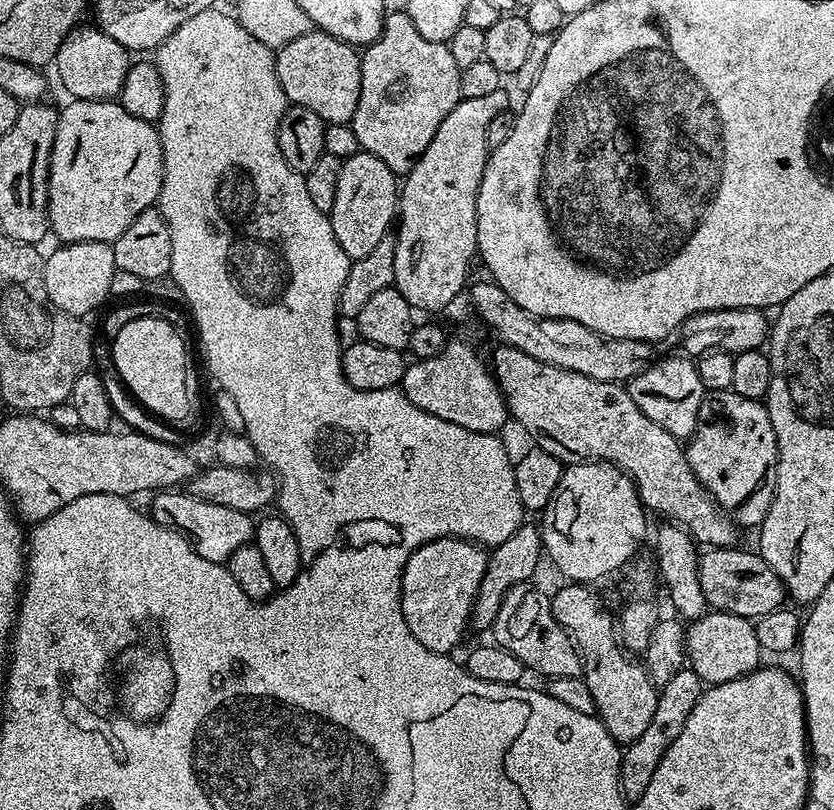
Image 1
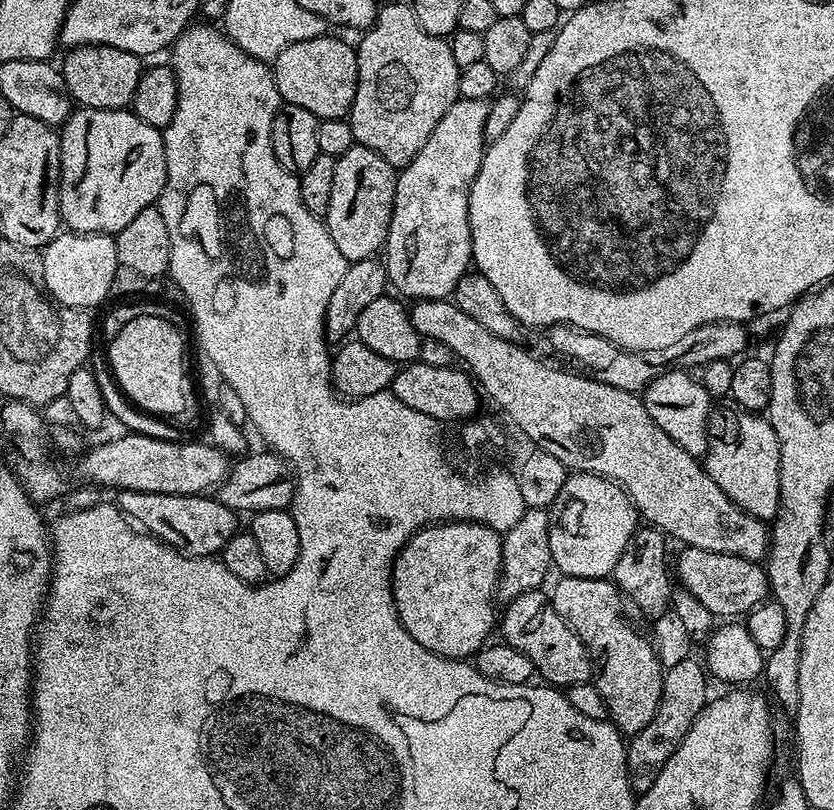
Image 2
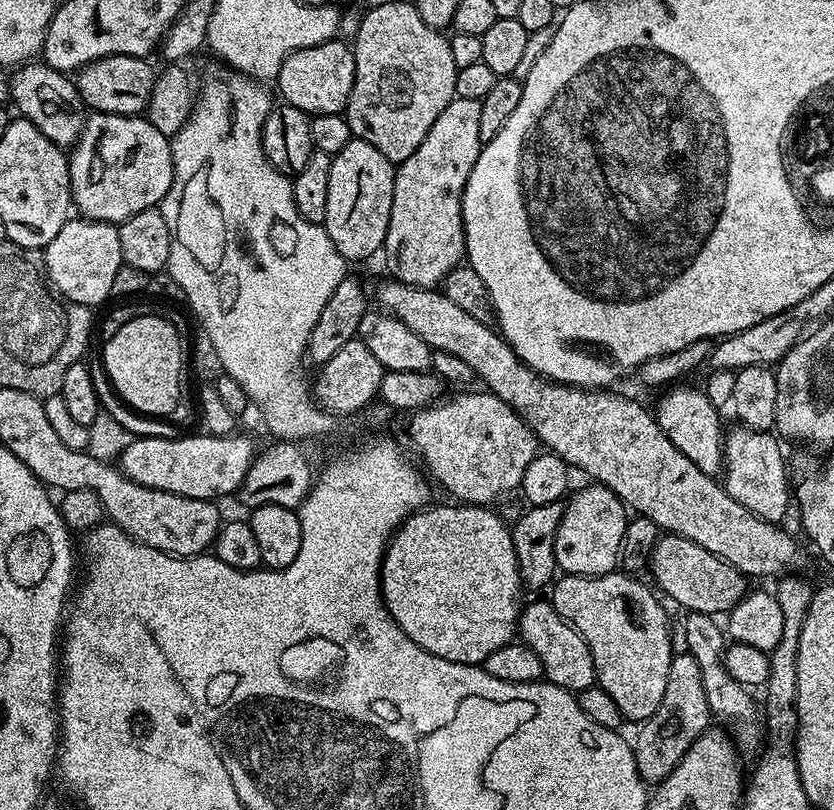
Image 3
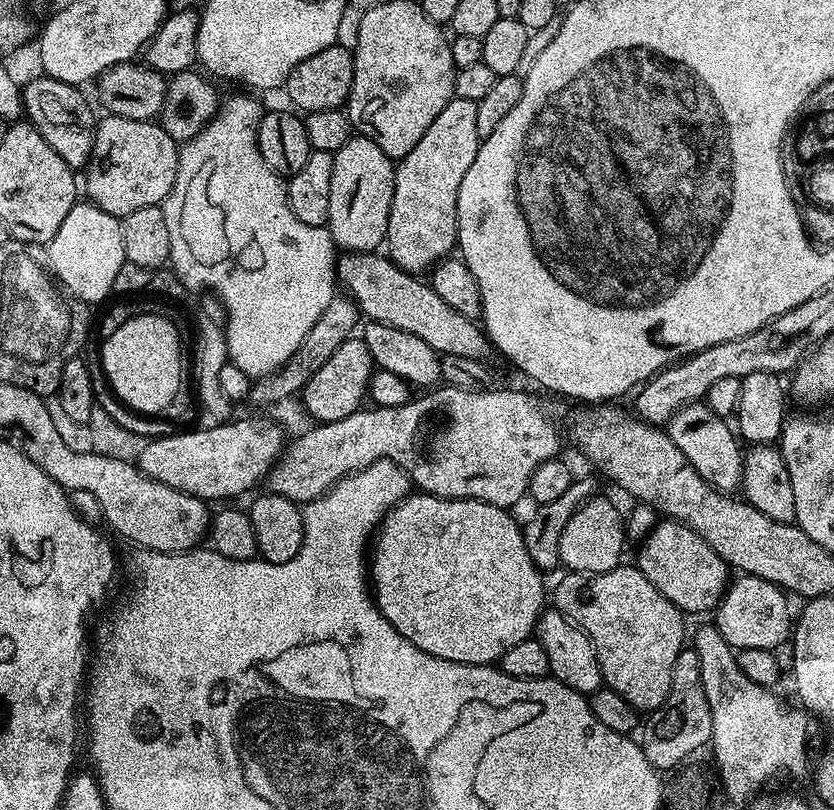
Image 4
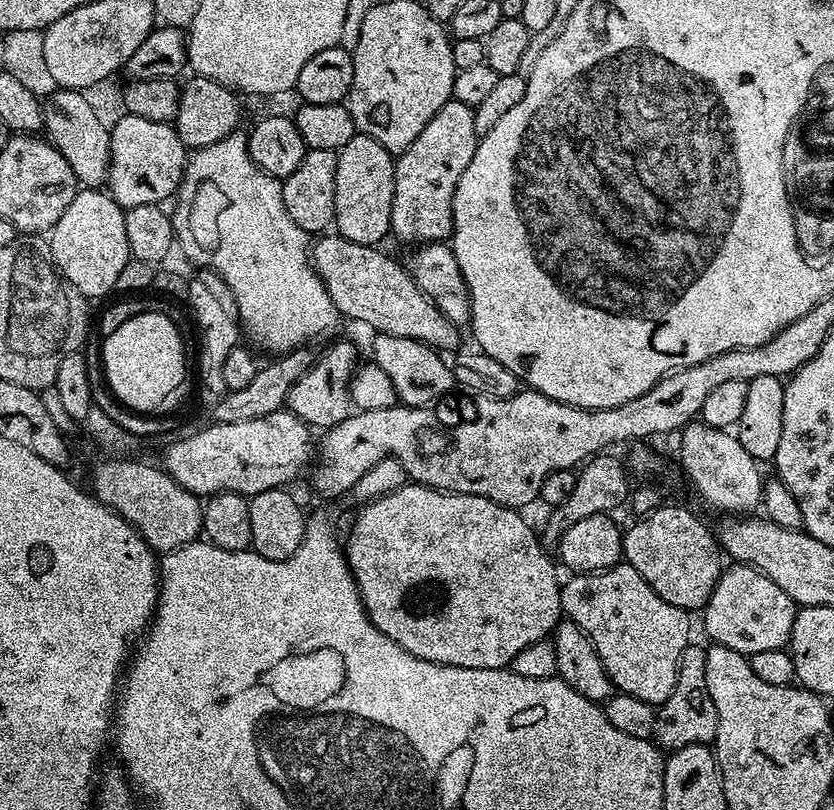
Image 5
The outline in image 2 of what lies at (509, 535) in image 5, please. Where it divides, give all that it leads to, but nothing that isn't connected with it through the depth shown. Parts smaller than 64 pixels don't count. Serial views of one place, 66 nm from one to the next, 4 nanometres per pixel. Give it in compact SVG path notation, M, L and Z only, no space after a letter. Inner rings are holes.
M449 520L439 524L430 524L426 528L420 529L414 533L406 542L406 546L396 555L392 561L392 602L400 619L400 624L406 626L409 637L416 640L422 646L426 646L426 650L430 650L439 656L445 656L451 660L467 661L469 658L475 657L476 653L489 643L488 636L498 624L498 608L494 603L496 595L496 584L500 580L500 567L502 566L502 536L501 533L495 532L486 524L471 524L469 520Z

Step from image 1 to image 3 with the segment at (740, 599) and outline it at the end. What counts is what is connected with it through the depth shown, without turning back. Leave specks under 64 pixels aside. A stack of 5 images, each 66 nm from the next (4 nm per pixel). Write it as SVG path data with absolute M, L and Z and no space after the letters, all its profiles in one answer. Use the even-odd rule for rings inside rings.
M661 535L653 546L651 568L652 576L656 579L655 587L665 597L668 595L688 612L704 612L707 616L719 617L731 612L750 588L749 581L739 570L722 558L710 554L710 550L702 550L698 542L690 542L690 538L685 536Z

